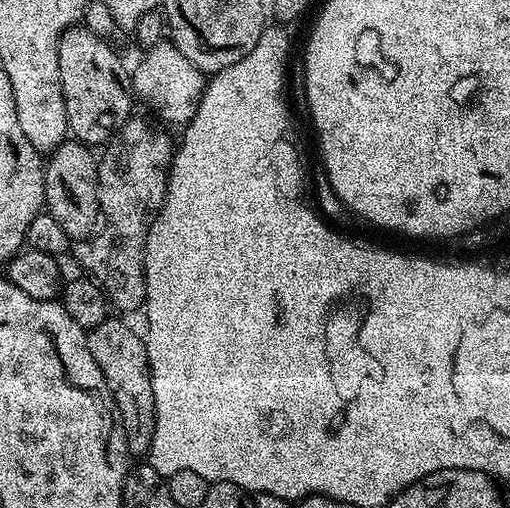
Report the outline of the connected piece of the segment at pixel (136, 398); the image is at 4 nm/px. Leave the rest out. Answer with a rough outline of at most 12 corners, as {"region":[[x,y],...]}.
{"region":[[109,318],[87,333],[129,453],[147,453],[156,407],[144,336]]}

